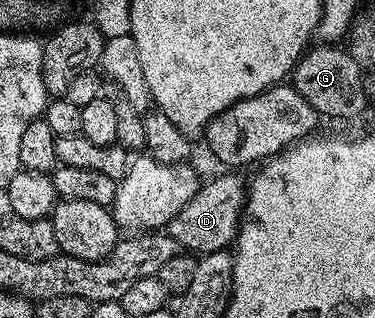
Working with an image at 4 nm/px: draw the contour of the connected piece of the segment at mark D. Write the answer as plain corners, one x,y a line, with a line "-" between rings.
226,171
223,177
214,177
210,182
199,184
196,195
180,207
180,211
168,222
168,234
176,243
186,251
194,255
203,253
215,253
221,249
229,250
233,246
237,236
238,227
244,216
244,181
237,177
237,172

